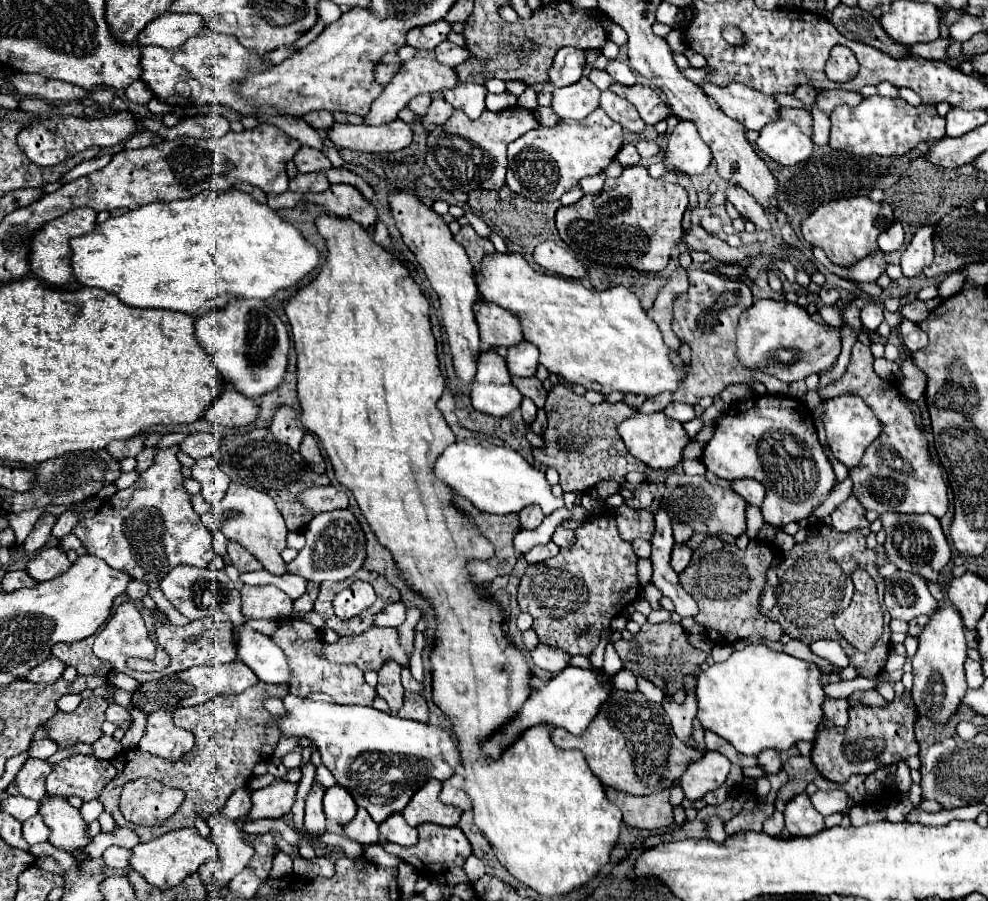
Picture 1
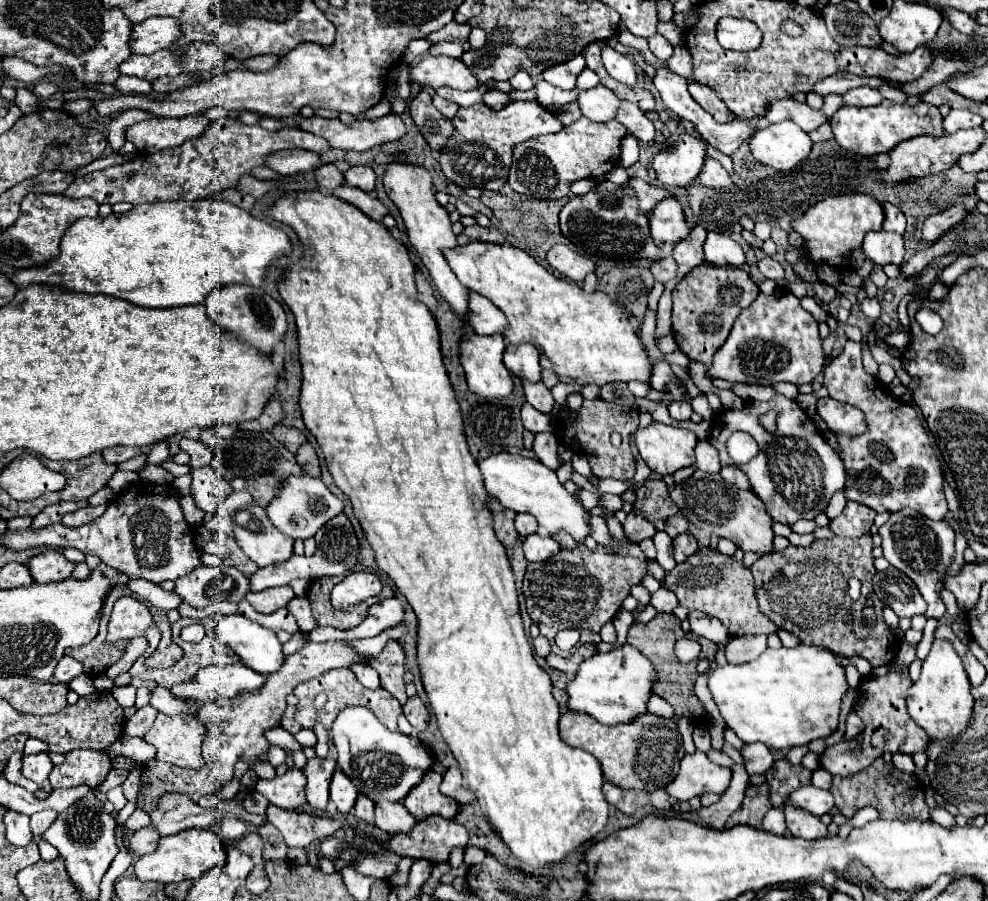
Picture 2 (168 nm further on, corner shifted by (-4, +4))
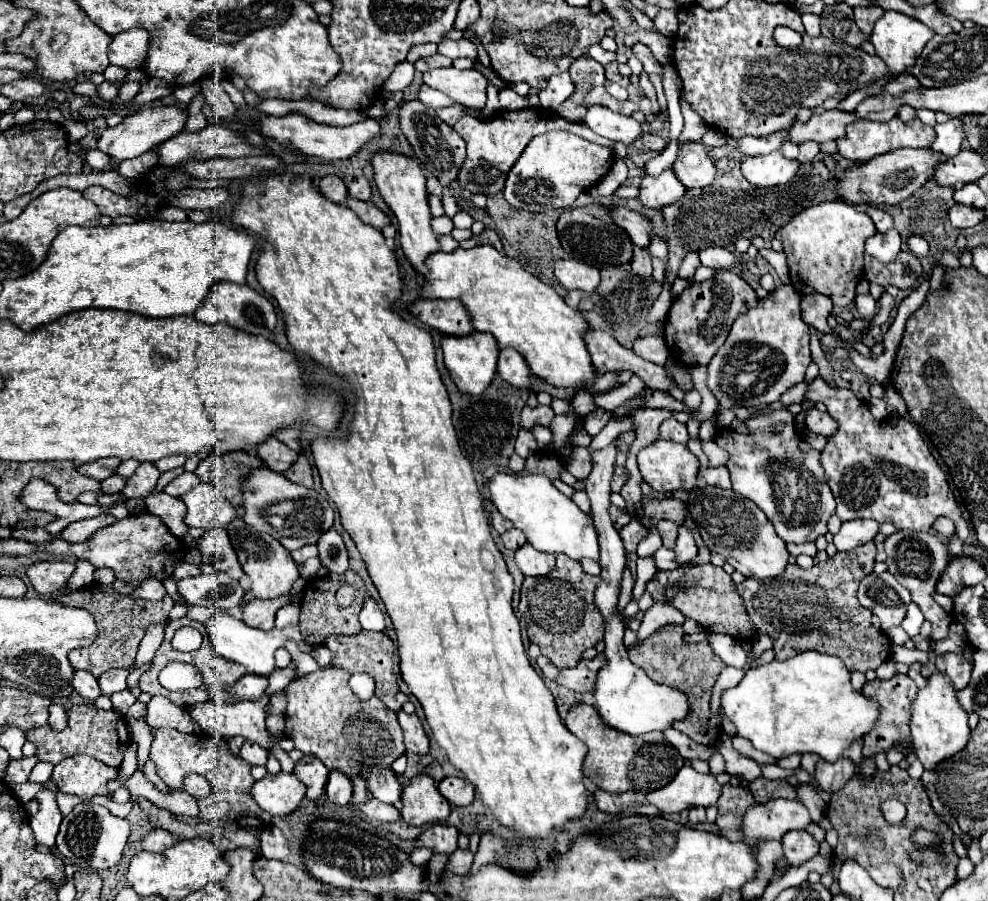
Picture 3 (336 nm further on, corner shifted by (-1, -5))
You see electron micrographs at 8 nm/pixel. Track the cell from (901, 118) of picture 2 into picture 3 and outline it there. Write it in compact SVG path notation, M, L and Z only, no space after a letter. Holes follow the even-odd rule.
M892 118L888 122L856 120L856 122L846 126L846 136L838 138L836 144L838 144L838 154L840 156L844 156L848 160L854 160L854 162L868 162L874 156L886 154L886 152L896 150L896 148L928 148L928 146L932 146L934 138L936 138L934 128L922 124L918 118L914 118L910 122L902 122L900 118Z

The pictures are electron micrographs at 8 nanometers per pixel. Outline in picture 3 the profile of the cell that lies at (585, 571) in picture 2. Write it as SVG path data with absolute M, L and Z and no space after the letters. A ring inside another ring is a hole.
M564 554L556 558L556 570L546 576L530 576L522 584L520 614L526 620L526 632L532 642L542 650L542 656L558 668L576 666L586 648L596 648L604 640L604 616L594 604L596 586L600 576L584 574L584 578L572 578L572 560Z

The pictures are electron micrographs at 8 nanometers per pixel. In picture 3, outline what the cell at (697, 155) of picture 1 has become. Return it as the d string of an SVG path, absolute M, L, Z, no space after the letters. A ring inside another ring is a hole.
M666 168L658 176L644 176L642 178L638 200L650 208L662 208L666 204L680 200L684 196L684 192L686 192L686 188L678 180L674 170Z

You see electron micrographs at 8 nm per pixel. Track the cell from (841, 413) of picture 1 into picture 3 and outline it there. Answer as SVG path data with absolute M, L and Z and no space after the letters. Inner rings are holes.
M816 408L808 410L806 426L808 426L808 430L822 434L822 436L832 436L838 430L838 422L828 412L820 412Z

